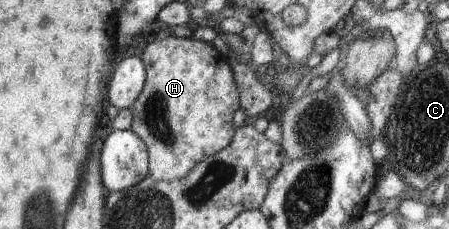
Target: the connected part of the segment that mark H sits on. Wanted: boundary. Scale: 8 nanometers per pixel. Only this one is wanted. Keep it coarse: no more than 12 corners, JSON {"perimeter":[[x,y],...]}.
{"perimeter":[[194,38],[154,39],[129,106],[154,180],[228,146],[238,92]]}

